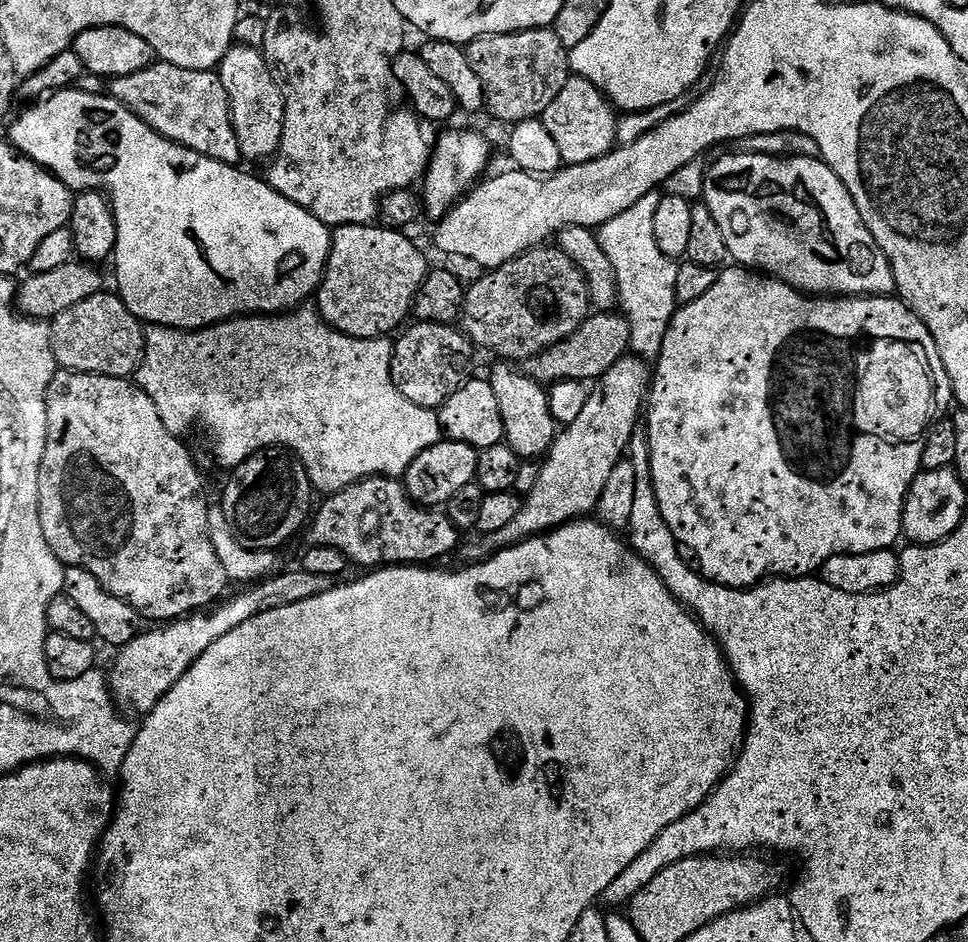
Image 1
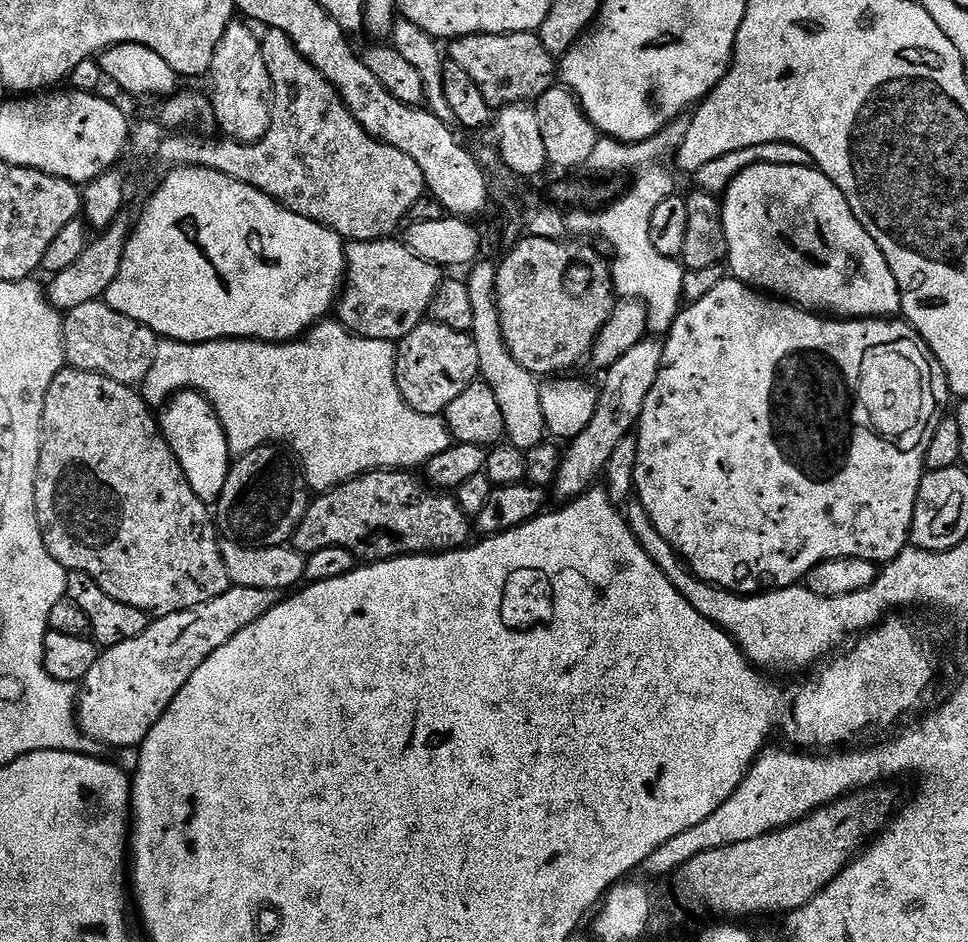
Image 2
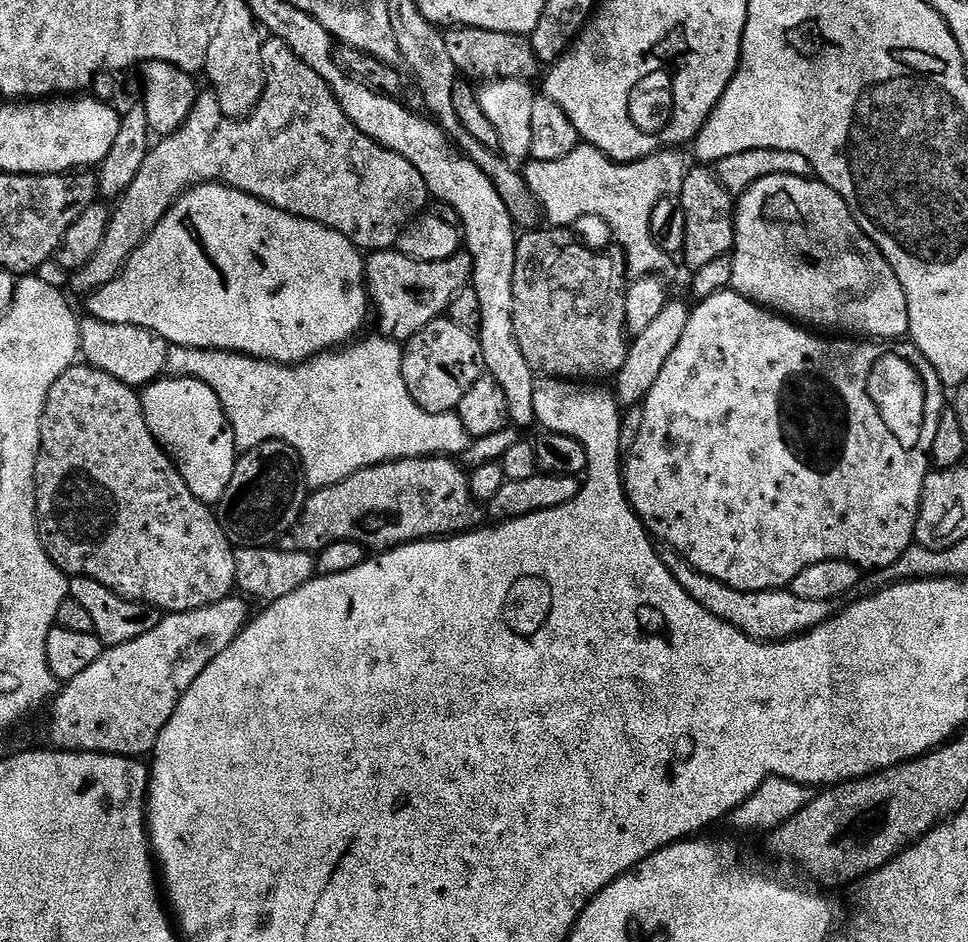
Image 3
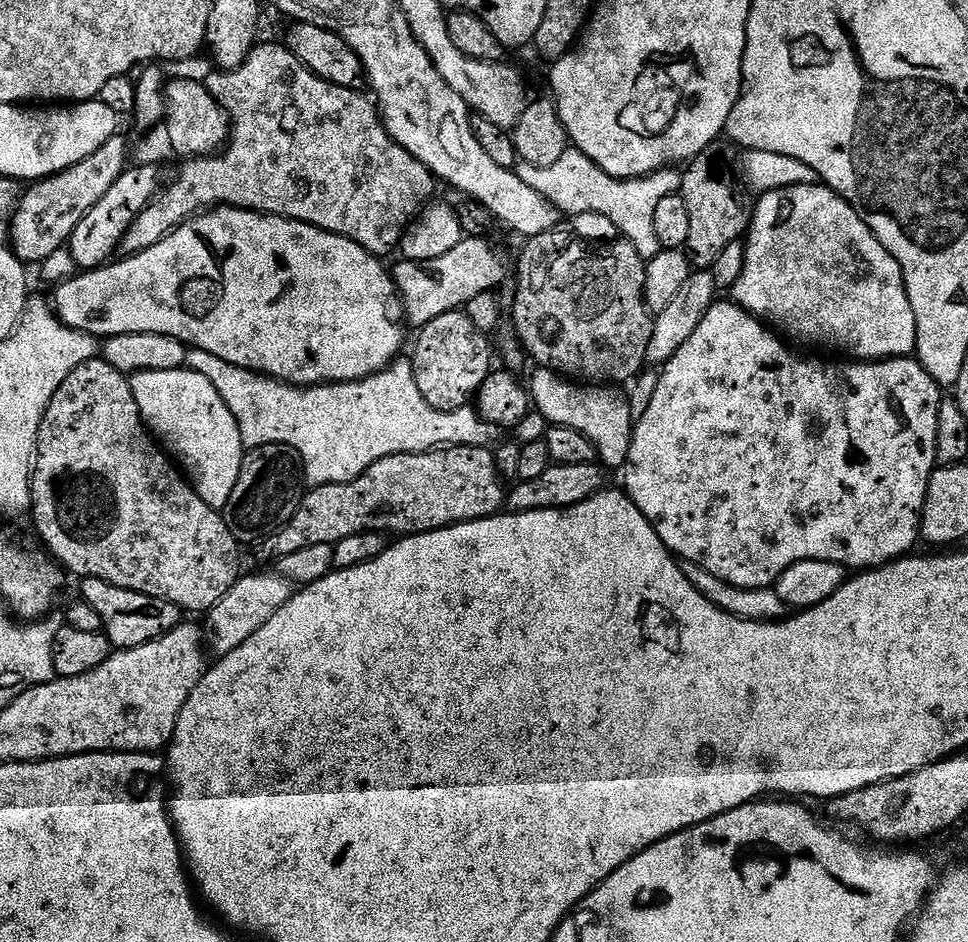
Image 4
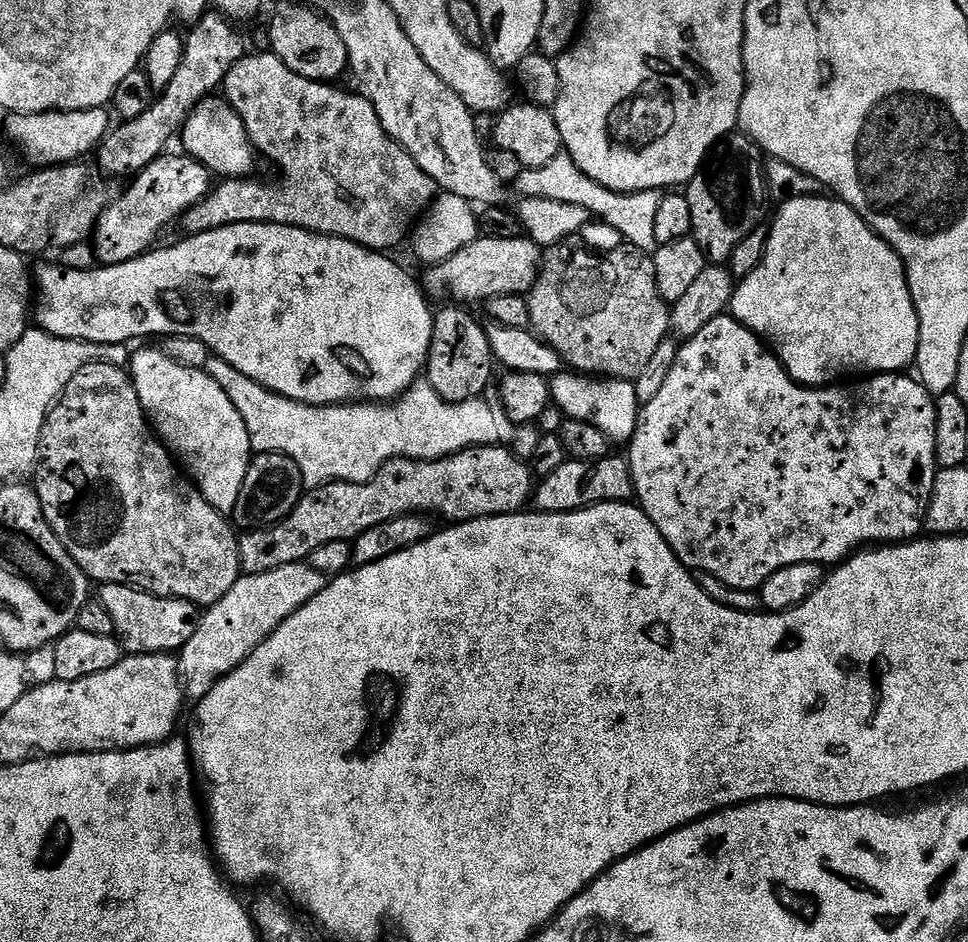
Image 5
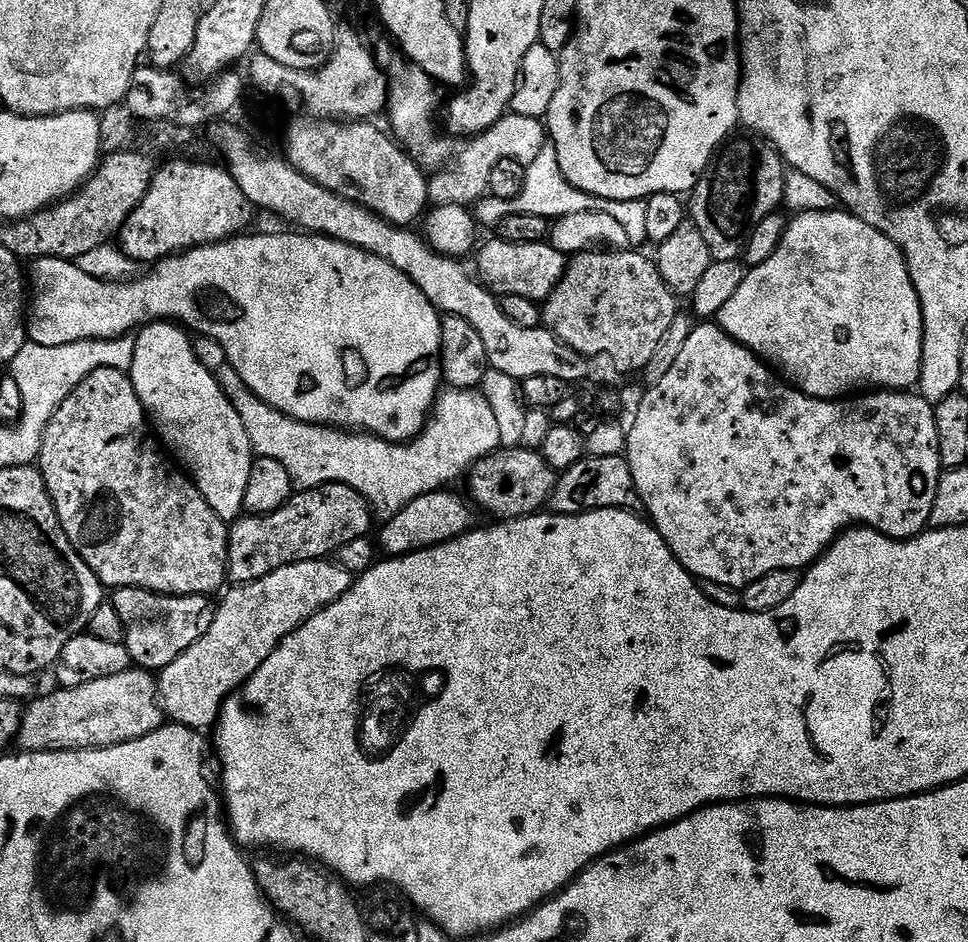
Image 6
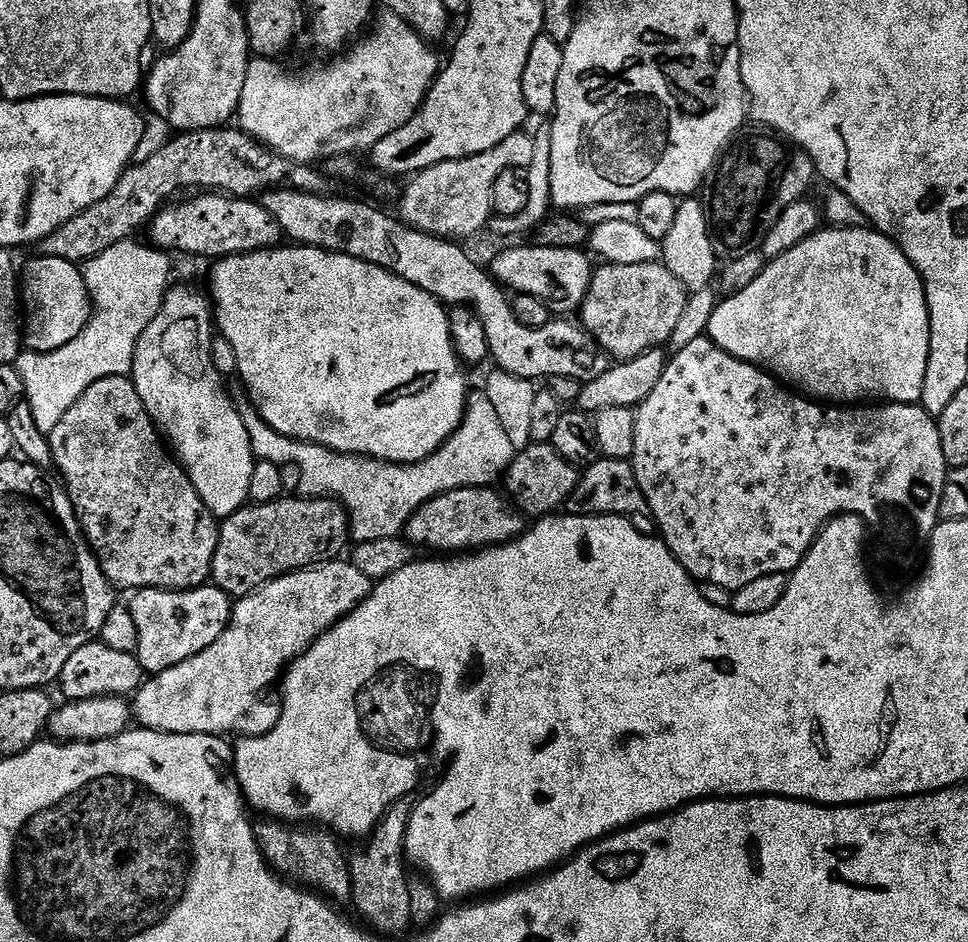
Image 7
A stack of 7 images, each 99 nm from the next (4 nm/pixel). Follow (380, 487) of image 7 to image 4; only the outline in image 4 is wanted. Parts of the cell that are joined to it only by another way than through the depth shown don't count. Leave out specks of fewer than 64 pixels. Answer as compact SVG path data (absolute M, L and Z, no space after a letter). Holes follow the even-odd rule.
M195 350L194 370L198 374L210 378L210 386L214 386L214 390L218 390L218 394L222 394L222 402L226 402L230 414L234 414L234 418L238 422L238 430L242 434L242 442L244 443L245 449L266 446L267 444L289 444L302 458L302 462L304 463L304 479L312 486L318 484L345 484L361 476L367 468L374 466L374 462L378 462L382 458L393 456L394 454L402 454L403 452L430 452L433 448L442 448L454 444L469 444L470 446L483 448L493 443L491 440L492 435L494 435L494 429L492 425L486 423L480 417L480 413L476 411L475 407L459 408L453 412L434 410L434 406L430 406L430 402L426 402L426 398L422 398L422 390L418 390L418 382L414 382L412 361L408 358L397 358L392 361L389 367L382 369L380 372L375 372L372 376L367 376L364 380L351 380L345 384L317 384L315 386L293 386L291 384L285 384L283 380L274 380L271 376L262 376L259 372L251 372L245 368L234 366L230 362L222 362L222 358L217 358L215 354L206 354L206 350Z

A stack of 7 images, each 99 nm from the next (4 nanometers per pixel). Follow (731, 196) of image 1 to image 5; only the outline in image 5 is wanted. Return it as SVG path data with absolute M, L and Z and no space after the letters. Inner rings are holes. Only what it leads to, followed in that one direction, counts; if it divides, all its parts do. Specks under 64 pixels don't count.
M827 195L792 196L785 199L784 205L776 212L772 224L767 225L768 241L760 265L750 275L743 277L735 285L730 305L730 314L742 326L746 326L764 341L773 356L779 360L788 372L791 380L809 388L831 385L839 381L843 372L860 372L856 374L883 374L886 372L903 373L916 363L918 346L920 345L920 323L912 295L908 289L908 279L904 273L904 264L899 254L849 204L844 204L839 198L829 198Z

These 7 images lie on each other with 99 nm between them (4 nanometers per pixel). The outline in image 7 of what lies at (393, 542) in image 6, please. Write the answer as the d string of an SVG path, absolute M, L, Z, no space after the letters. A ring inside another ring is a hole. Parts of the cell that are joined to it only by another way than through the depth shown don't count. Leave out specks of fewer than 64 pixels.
M492 486L459 488L436 496L408 519L403 539L420 548L433 548L436 554L464 554L469 550L495 548L498 544L517 540L526 530L526 517L507 495L496 493L496 490Z

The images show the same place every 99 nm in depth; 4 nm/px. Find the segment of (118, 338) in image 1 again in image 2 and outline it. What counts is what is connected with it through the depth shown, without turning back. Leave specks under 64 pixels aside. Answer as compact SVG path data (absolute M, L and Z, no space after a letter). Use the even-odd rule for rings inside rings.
M103 300L74 306L62 320L62 356L71 367L102 374L114 382L140 386L144 379L153 375L161 337L150 326L118 314Z

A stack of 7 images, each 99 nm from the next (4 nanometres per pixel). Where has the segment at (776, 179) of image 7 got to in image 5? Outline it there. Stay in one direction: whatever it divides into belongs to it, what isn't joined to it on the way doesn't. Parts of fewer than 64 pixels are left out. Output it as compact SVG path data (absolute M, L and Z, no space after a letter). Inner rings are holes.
M729 134L708 153L694 178L686 185L691 237L704 251L705 261L713 265L727 262L730 254L734 254L734 246L765 223L764 199L770 195L770 187L760 159L762 153L756 143L743 134Z

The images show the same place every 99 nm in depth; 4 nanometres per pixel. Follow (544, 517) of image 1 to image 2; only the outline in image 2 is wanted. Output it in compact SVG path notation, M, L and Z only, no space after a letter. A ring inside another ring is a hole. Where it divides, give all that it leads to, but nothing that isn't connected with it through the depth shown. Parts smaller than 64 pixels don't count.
M646 338L622 354L614 366L603 373L604 385L599 385L596 397L594 418L582 430L582 434L571 437L569 448L562 452L560 469L556 475L554 491L561 496L561 501L571 502L584 495L601 479L604 467L610 462L610 454L618 447L622 438L633 435L639 425L642 406L654 386L654 378L660 373L660 363L664 353L663 343L656 338Z

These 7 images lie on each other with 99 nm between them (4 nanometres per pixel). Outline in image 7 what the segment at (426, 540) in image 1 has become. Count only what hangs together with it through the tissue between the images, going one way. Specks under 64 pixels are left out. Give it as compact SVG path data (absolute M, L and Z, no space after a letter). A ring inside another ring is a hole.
M531 443L528 448L517 451L516 456L512 460L506 475L503 477L503 491L509 500L524 513L528 518L543 518L551 516L557 510L563 509L567 505L570 494L574 494L574 486L578 486L580 481L580 472L577 465L572 464L566 458L562 458L562 454L558 454L558 450L554 450L551 444L534 444ZM281 498L265 504L249 503L239 508L232 516L223 517L220 524L218 546L214 550L211 583L221 588L228 596L239 598L249 596L266 582L277 580L291 572L311 568L313 564L325 564L327 560L337 559L344 547L350 544L348 511L339 500L331 498Z

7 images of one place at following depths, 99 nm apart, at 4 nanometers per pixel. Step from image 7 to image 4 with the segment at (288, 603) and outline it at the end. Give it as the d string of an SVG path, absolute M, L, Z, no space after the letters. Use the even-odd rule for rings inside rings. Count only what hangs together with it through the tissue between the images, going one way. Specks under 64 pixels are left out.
M279 574L273 576L241 575L236 585L225 594L218 603L207 613L208 628L206 627L206 644L209 649L216 651L217 657L230 654L254 634L270 618L274 618L276 611L294 595L292 581Z

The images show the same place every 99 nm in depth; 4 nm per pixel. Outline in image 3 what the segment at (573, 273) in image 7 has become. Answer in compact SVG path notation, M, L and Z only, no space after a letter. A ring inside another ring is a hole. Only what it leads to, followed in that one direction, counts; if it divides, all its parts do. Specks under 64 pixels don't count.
M399 250L374 252L366 260L366 283L371 307L374 309L374 324L378 327L379 335L387 340L406 342L418 334L430 322L441 319L447 313L450 302L463 288L469 287L472 282L472 255L467 250L454 253L450 258L438 262L422 262L402 254Z

